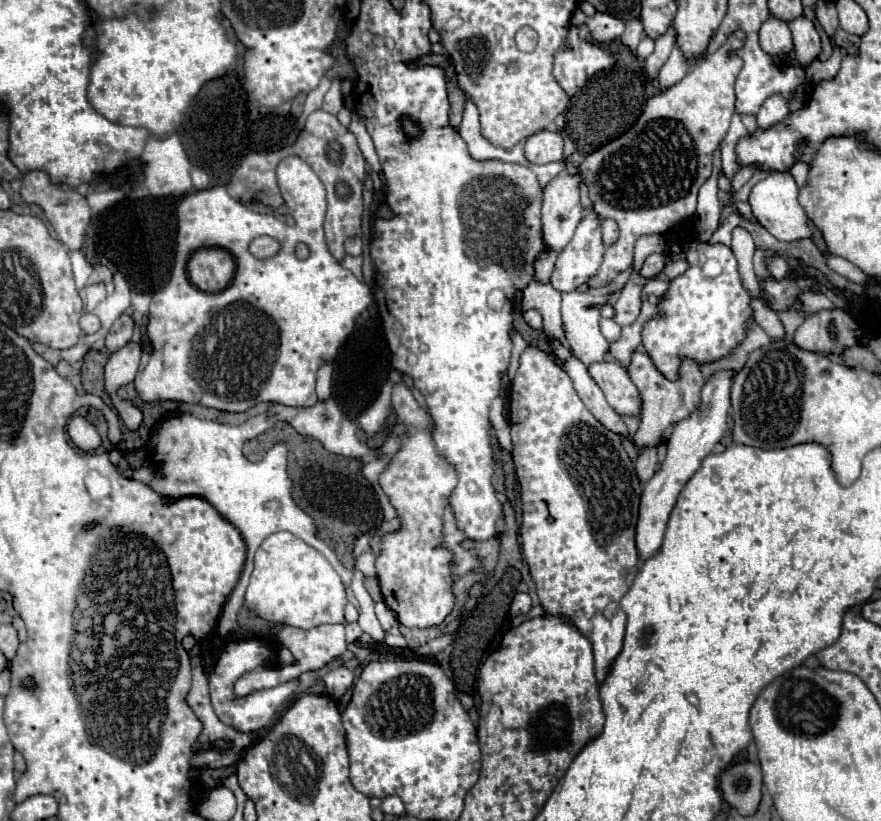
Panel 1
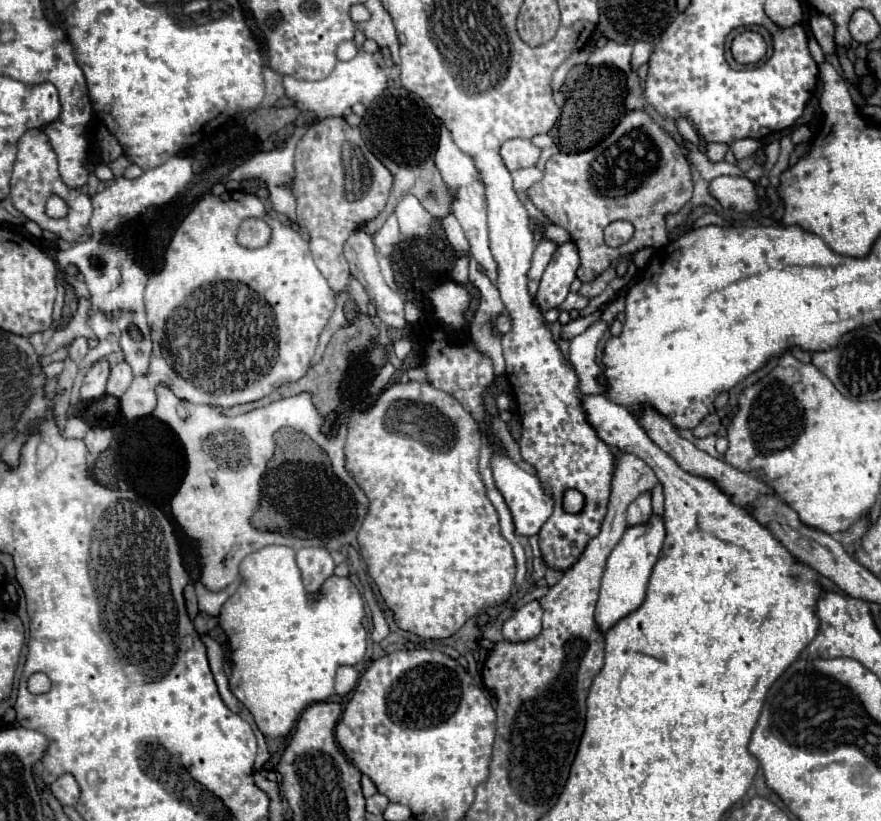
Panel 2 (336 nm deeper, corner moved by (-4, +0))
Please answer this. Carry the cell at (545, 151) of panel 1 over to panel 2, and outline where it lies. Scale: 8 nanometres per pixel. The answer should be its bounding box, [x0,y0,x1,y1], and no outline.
[500,139,542,171]

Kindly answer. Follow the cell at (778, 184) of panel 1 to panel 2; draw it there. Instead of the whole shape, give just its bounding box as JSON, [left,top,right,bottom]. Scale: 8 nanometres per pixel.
[710,177,760,213]

